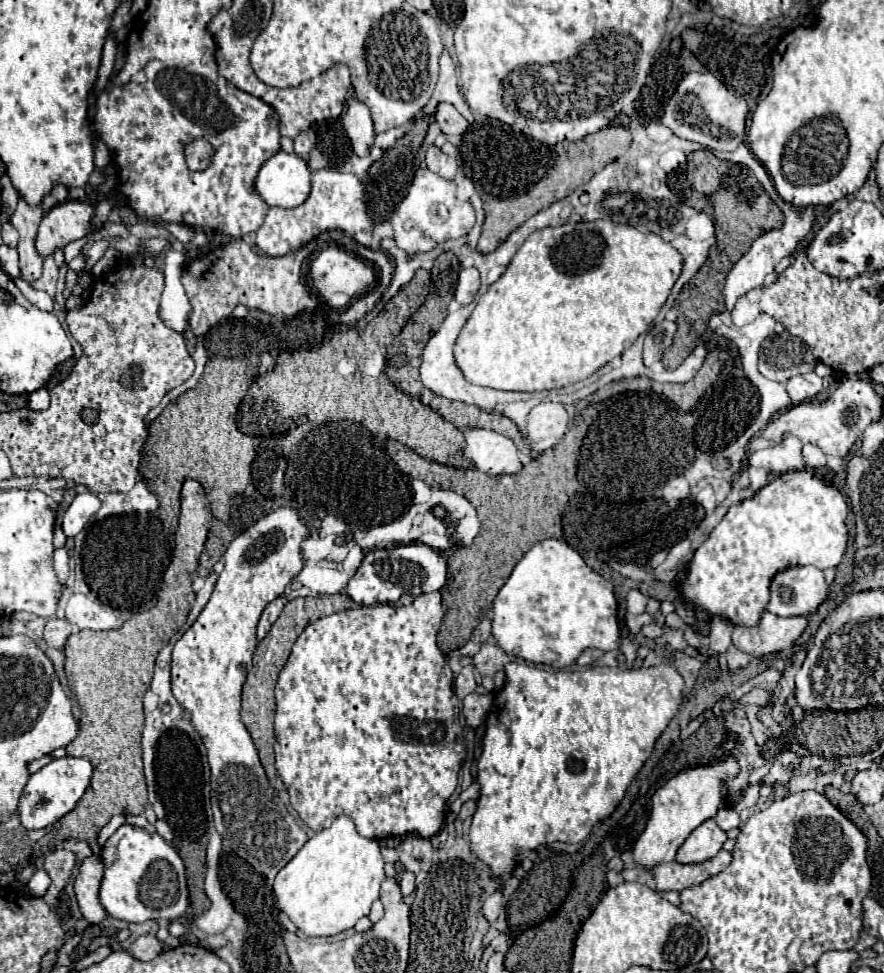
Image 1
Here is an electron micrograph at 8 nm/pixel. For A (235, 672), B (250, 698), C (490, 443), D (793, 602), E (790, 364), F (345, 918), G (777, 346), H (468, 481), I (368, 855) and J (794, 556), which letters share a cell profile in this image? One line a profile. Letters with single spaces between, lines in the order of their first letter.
A
B
C
D
E G
F I
H
J

